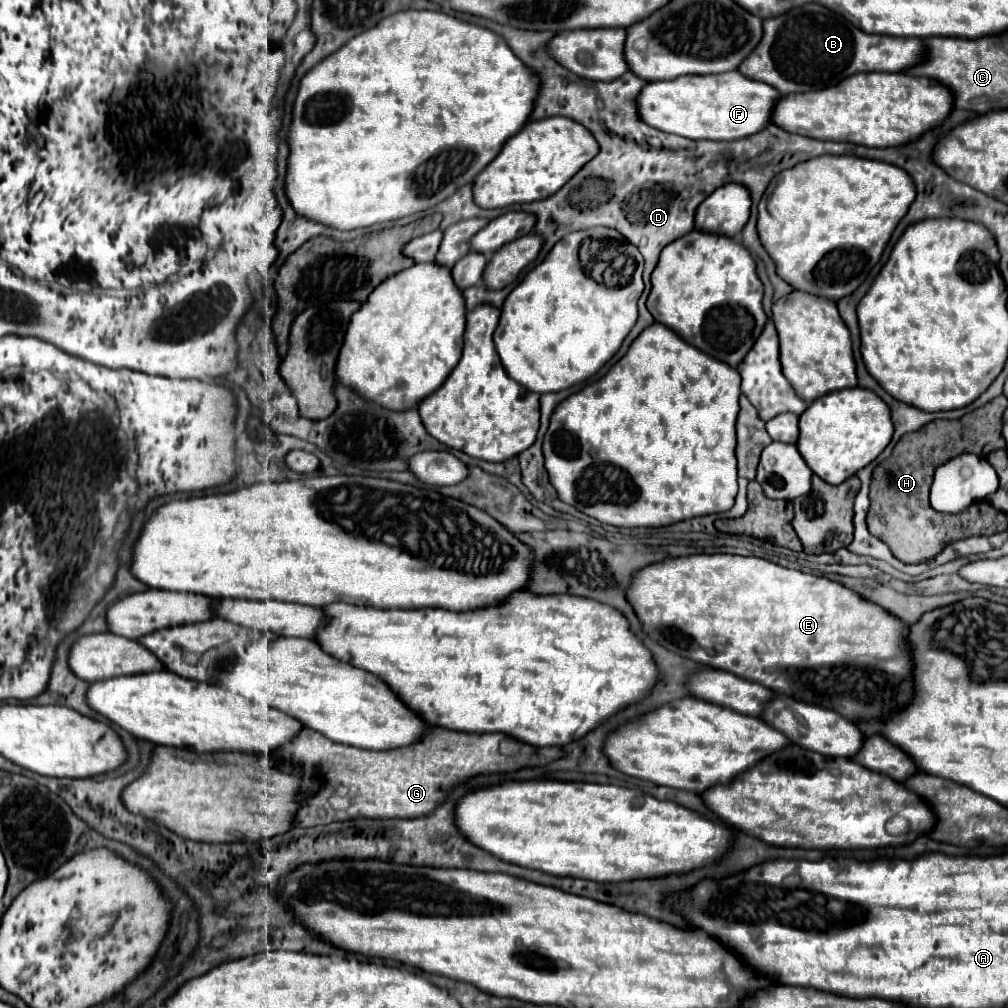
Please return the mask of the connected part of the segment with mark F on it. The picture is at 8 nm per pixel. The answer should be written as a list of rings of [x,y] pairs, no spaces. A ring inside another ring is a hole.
[[[725,72],[725,74],[709,74],[709,76],[679,76],[675,80],[663,82],[649,82],[643,92],[639,94],[639,114],[657,130],[685,136],[691,140],[739,140],[765,130],[771,124],[771,114],[775,104],[781,100],[781,94],[767,86],[765,82],[755,82],[743,74]]]

